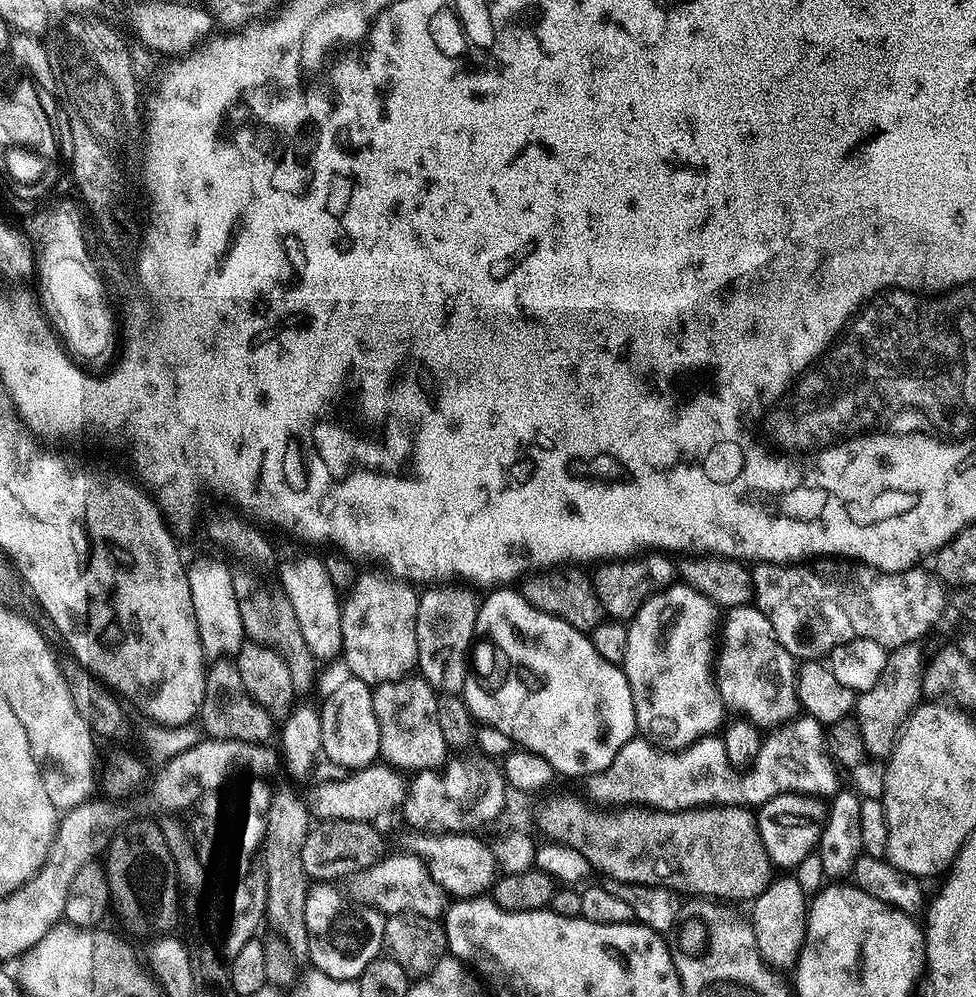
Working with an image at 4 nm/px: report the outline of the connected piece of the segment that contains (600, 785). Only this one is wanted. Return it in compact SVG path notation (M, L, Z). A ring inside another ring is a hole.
M801 714L785 726L769 731L750 767L741 772L726 758L724 741L716 734L703 736L679 750L665 750L650 740L633 738L618 750L606 770L587 777L586 796L596 806L639 806L663 812L721 804L759 806L783 792L831 798L842 788L836 770L838 764L826 747L825 725L813 716Z

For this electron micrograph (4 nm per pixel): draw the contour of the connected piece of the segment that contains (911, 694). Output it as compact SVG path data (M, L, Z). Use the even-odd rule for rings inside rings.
M916 644L891 649L886 658L886 666L882 670L882 678L878 678L878 682L874 682L874 686L870 686L870 690L857 695L854 715L860 721L860 733L869 757L887 758L891 756L892 751L896 748L900 729L912 717L912 711L920 707L922 703L920 692L925 691L926 664L925 661L920 661L918 649Z

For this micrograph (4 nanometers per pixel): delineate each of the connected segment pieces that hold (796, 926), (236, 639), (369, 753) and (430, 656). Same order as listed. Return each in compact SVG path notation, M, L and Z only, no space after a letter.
M784 874L781 876L784 877L781 880L780 877L773 879L761 896L757 900L751 901L750 904L750 908L752 908L750 923L754 930L760 957L773 970L791 969L795 965L796 961L800 959L804 935L808 929L809 901L806 899L804 888L796 880L795 875Z
M196 560L193 564L191 561L187 569L201 653L212 662L235 657L246 643L246 637L242 614L238 614L238 598L234 598L233 569L220 560Z
M347 678L324 700L324 705L319 705L320 729L322 738L320 746L327 763L337 764L347 770L359 770L369 768L371 764L380 760L380 731L378 730L378 718L374 714L374 698L372 688L366 682L355 678Z
M432 586L419 593L418 618L416 619L416 637L418 638L418 658L416 668L419 675L429 686L440 694L463 693L464 683L470 675L470 653L477 639L476 619L478 618L478 596L468 586Z

